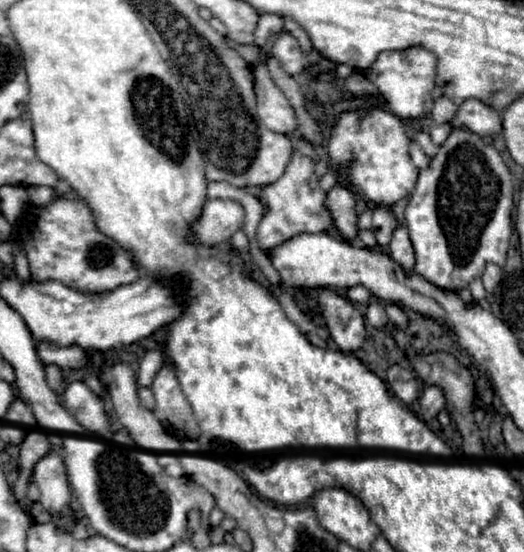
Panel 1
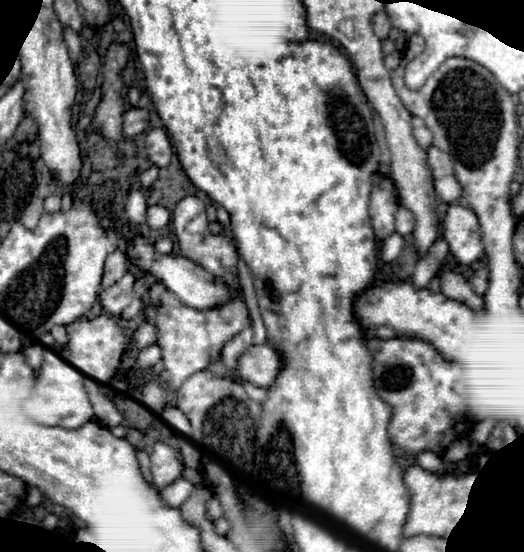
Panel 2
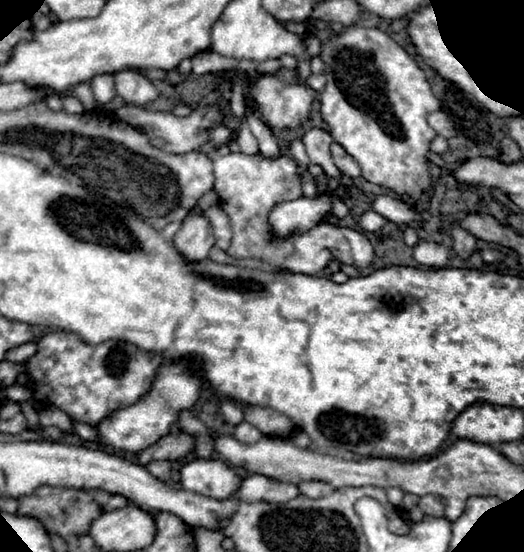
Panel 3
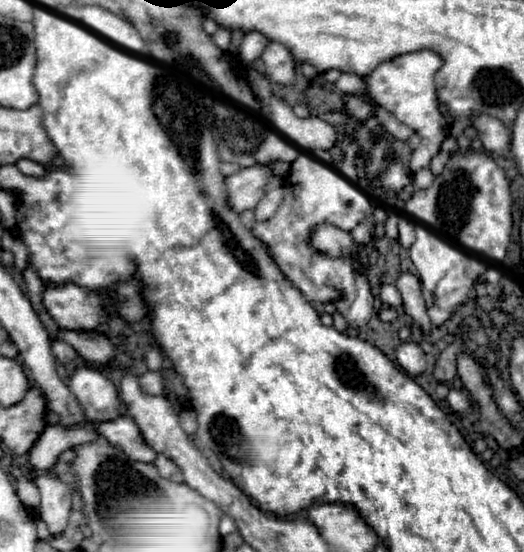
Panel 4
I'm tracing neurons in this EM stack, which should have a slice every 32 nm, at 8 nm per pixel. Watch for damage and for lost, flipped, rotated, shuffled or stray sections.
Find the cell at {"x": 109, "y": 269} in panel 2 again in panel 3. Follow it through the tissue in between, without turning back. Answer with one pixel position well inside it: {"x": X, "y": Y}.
{"x": 349, "y": 165}

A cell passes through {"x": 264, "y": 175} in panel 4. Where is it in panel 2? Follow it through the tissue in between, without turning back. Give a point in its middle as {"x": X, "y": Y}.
{"x": 261, "y": 366}

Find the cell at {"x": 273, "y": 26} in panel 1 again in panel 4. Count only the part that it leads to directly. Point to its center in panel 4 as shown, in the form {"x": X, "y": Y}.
{"x": 254, "y": 44}

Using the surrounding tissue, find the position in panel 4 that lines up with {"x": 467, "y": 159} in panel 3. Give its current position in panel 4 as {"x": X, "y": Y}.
{"x": 502, "y": 303}

